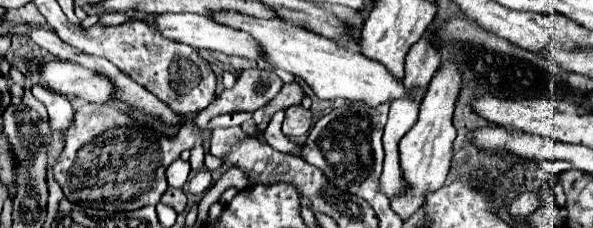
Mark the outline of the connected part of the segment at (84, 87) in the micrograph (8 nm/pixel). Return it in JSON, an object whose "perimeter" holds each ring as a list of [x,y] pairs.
{"perimeter":[[[21,59],[29,71],[35,71],[45,79],[45,87],[53,93],[67,97],[81,97],[89,103],[107,103],[113,99],[113,85],[101,73],[93,73],[89,69],[81,69],[79,65],[65,61],[45,61],[35,69],[31,61]]]}

